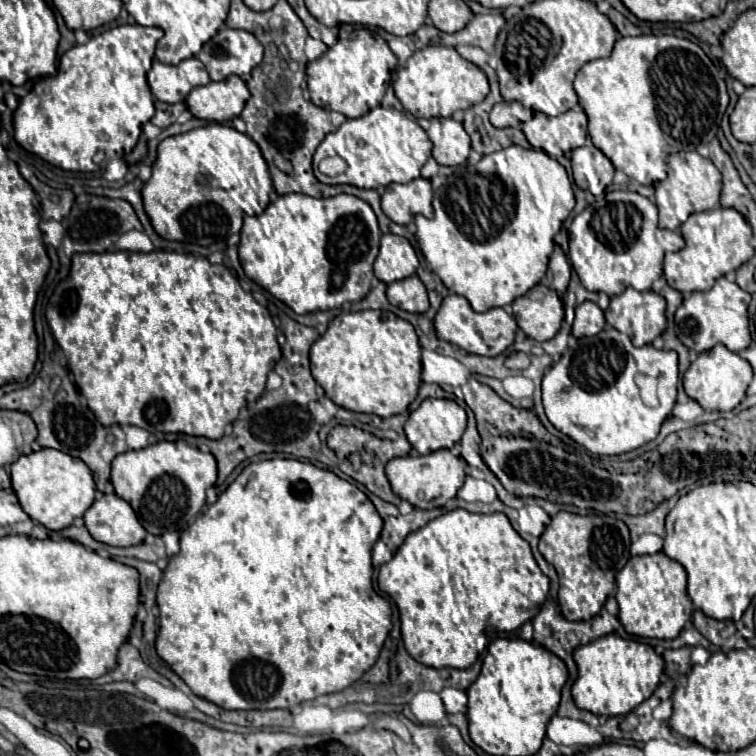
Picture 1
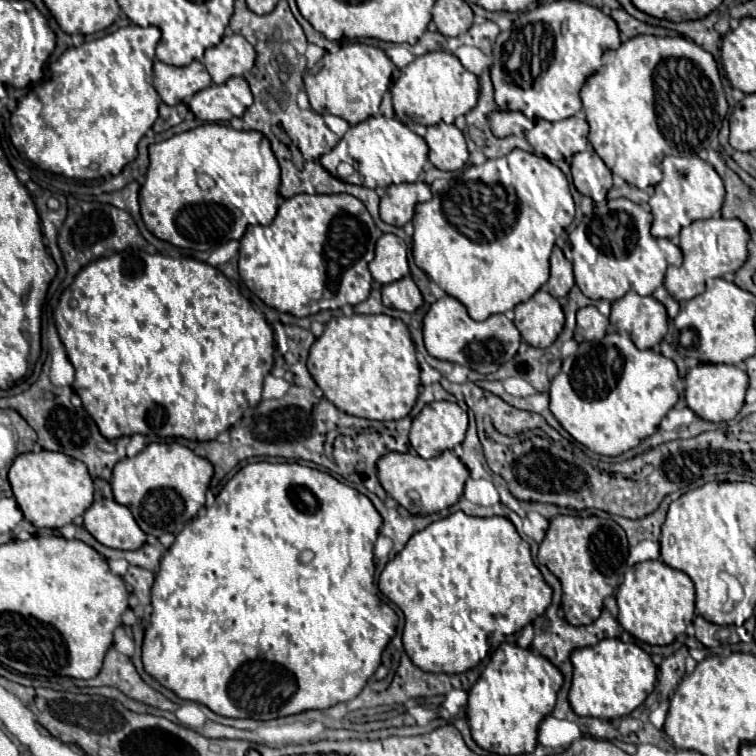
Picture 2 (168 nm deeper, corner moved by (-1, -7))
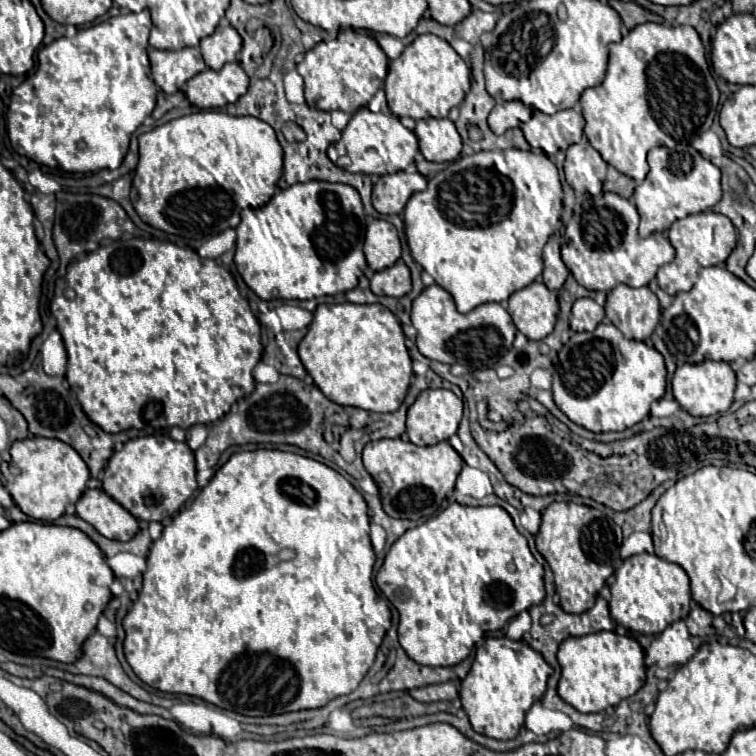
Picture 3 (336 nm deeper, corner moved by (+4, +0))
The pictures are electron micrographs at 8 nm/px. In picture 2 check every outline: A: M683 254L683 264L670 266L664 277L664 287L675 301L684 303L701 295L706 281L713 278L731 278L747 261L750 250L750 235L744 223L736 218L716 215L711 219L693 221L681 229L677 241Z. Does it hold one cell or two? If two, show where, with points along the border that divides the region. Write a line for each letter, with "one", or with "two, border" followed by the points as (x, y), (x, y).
A: one

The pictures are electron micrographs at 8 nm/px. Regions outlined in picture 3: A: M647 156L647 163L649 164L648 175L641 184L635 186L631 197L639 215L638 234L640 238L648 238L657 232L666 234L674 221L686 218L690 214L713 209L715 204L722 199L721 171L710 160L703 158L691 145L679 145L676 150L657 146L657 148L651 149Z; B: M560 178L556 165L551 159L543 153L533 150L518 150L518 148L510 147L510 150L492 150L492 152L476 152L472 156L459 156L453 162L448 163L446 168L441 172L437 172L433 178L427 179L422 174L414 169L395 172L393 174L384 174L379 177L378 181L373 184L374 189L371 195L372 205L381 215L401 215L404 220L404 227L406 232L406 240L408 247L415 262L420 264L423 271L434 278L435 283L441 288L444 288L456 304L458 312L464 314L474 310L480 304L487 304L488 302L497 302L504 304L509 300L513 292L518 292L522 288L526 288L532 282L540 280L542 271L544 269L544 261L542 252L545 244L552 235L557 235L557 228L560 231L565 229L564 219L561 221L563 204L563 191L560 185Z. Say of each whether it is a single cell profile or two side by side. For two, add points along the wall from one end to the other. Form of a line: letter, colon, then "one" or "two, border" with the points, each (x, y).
A: one
B: two, border (427, 179), (426, 186), (415, 192), (407, 200), (403, 207), (402, 215)

